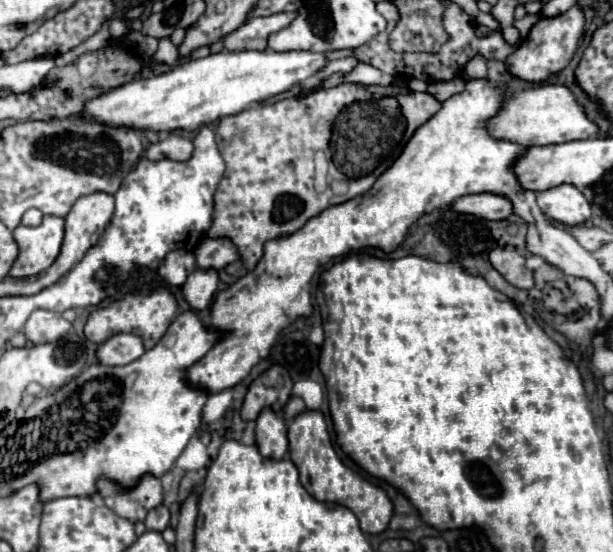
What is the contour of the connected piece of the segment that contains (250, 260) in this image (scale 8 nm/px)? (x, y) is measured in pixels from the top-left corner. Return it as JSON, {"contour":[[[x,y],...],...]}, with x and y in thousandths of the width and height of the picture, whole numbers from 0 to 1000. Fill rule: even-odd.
{"contour":[[[558,152],[538,163],[519,163],[499,174],[496,181],[470,178],[450,188],[418,188],[392,207],[365,210],[352,232],[352,254],[356,254],[359,279],[369,293],[369,312],[349,351],[346,409],[339,413],[336,428],[375,431],[388,446],[392,471],[398,475],[398,482],[405,489],[414,489],[421,471],[427,467],[431,438],[450,428],[457,431],[489,417],[502,395],[515,391],[509,384],[525,384],[535,373],[558,370],[564,362],[574,362],[600,348],[610,326],[633,301],[623,297],[610,312],[577,326],[571,326],[568,319],[558,319],[551,308],[542,304],[538,315],[551,315],[551,319],[535,326],[535,337],[529,348],[515,348],[512,344],[512,275],[532,272],[538,264],[535,221],[542,210],[548,210],[564,192],[571,192],[577,181],[594,185],[604,178],[626,178],[626,174],[639,174],[649,181],[653,203],[662,214],[662,232],[688,228],[718,196],[718,185],[695,167],[672,167],[666,159],[649,159],[649,156],[617,159],[617,156],[594,156],[594,152]],[[467,351],[483,359],[493,355],[496,366],[489,362],[486,391],[457,391],[457,370],[450,370],[447,377],[447,366]],[[509,355],[529,355],[529,359],[522,359],[522,370],[512,370]]]}

